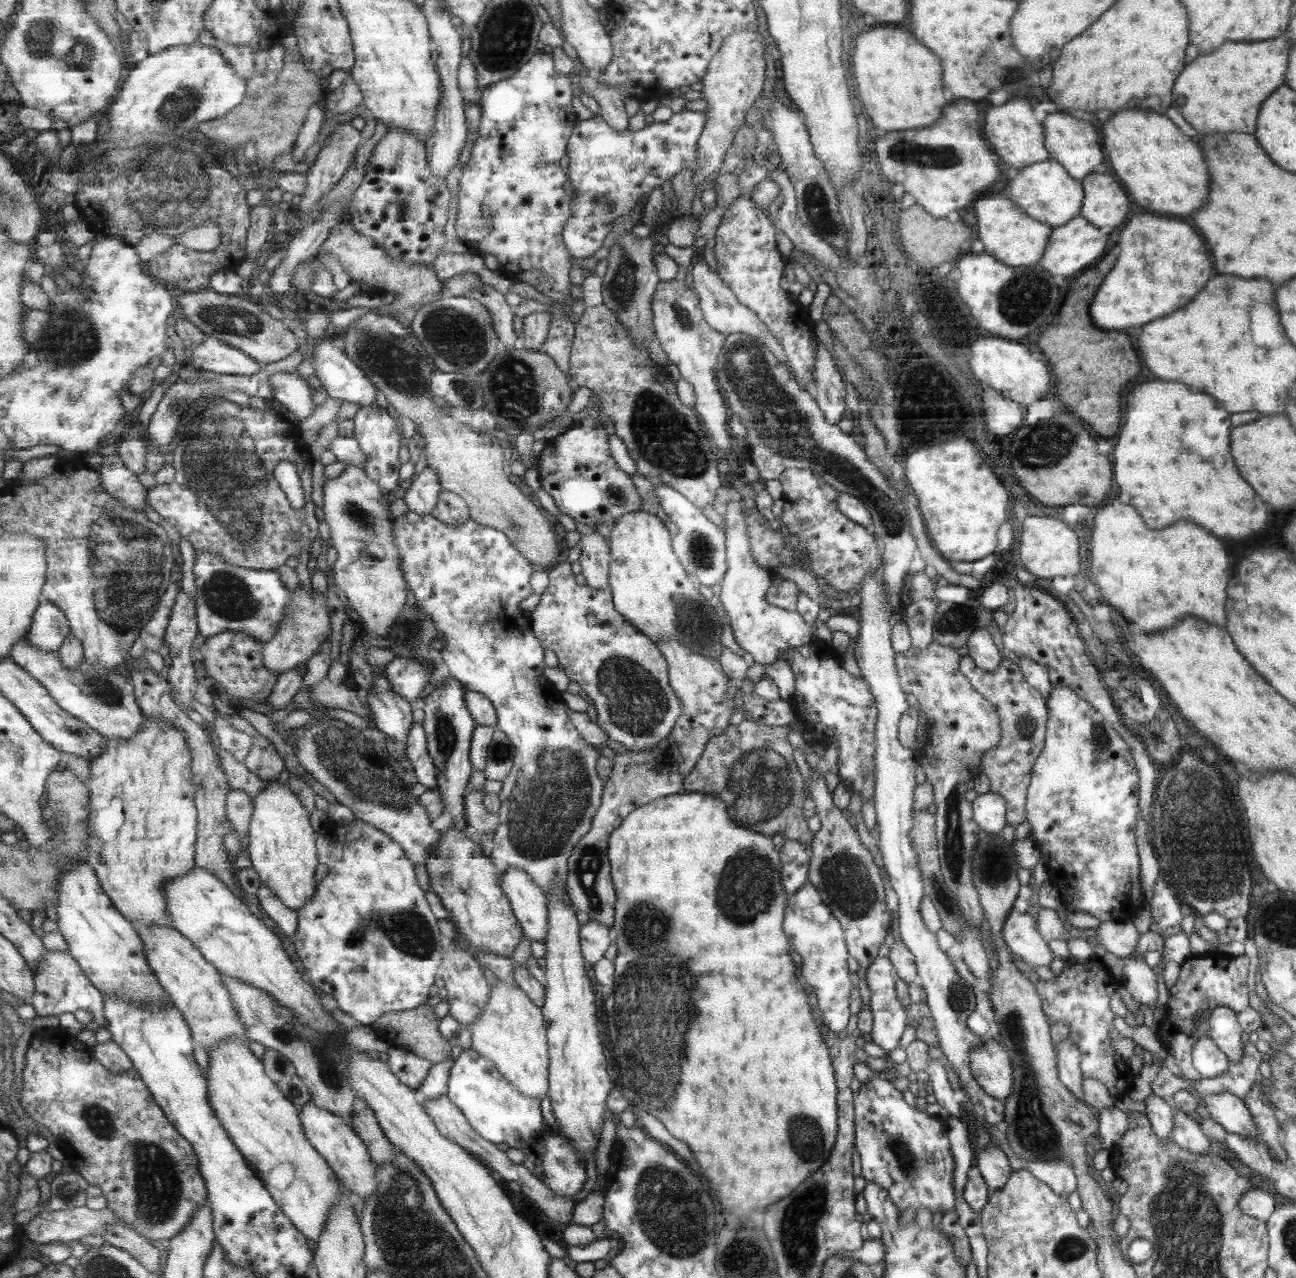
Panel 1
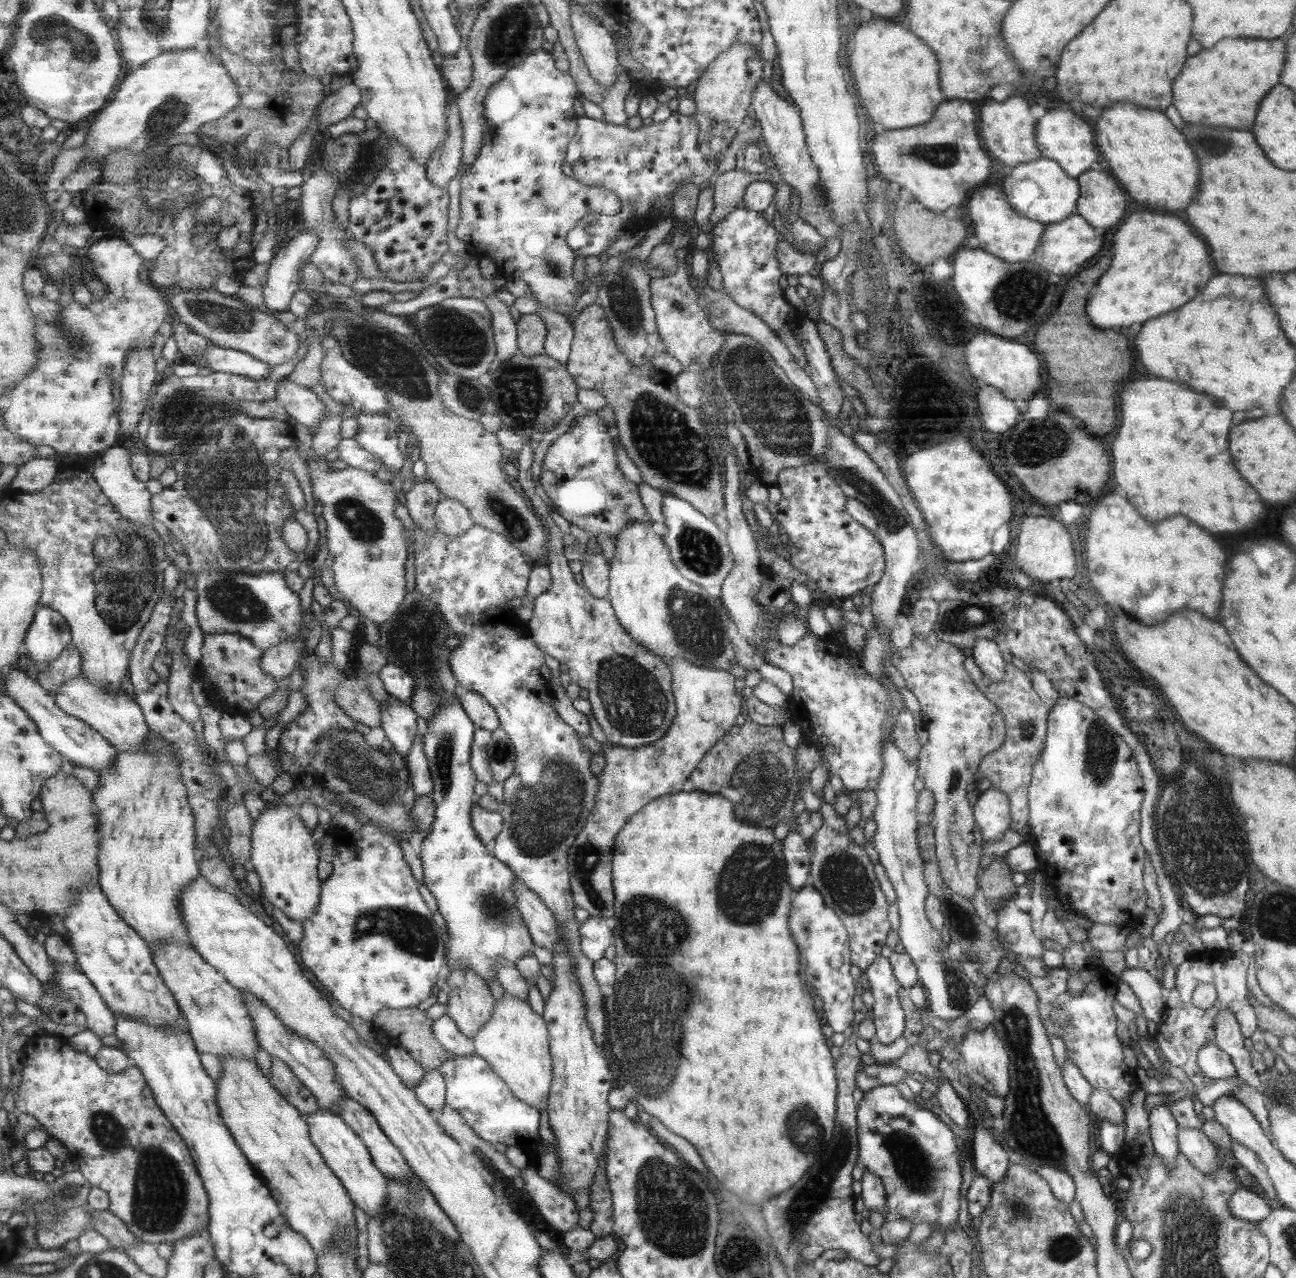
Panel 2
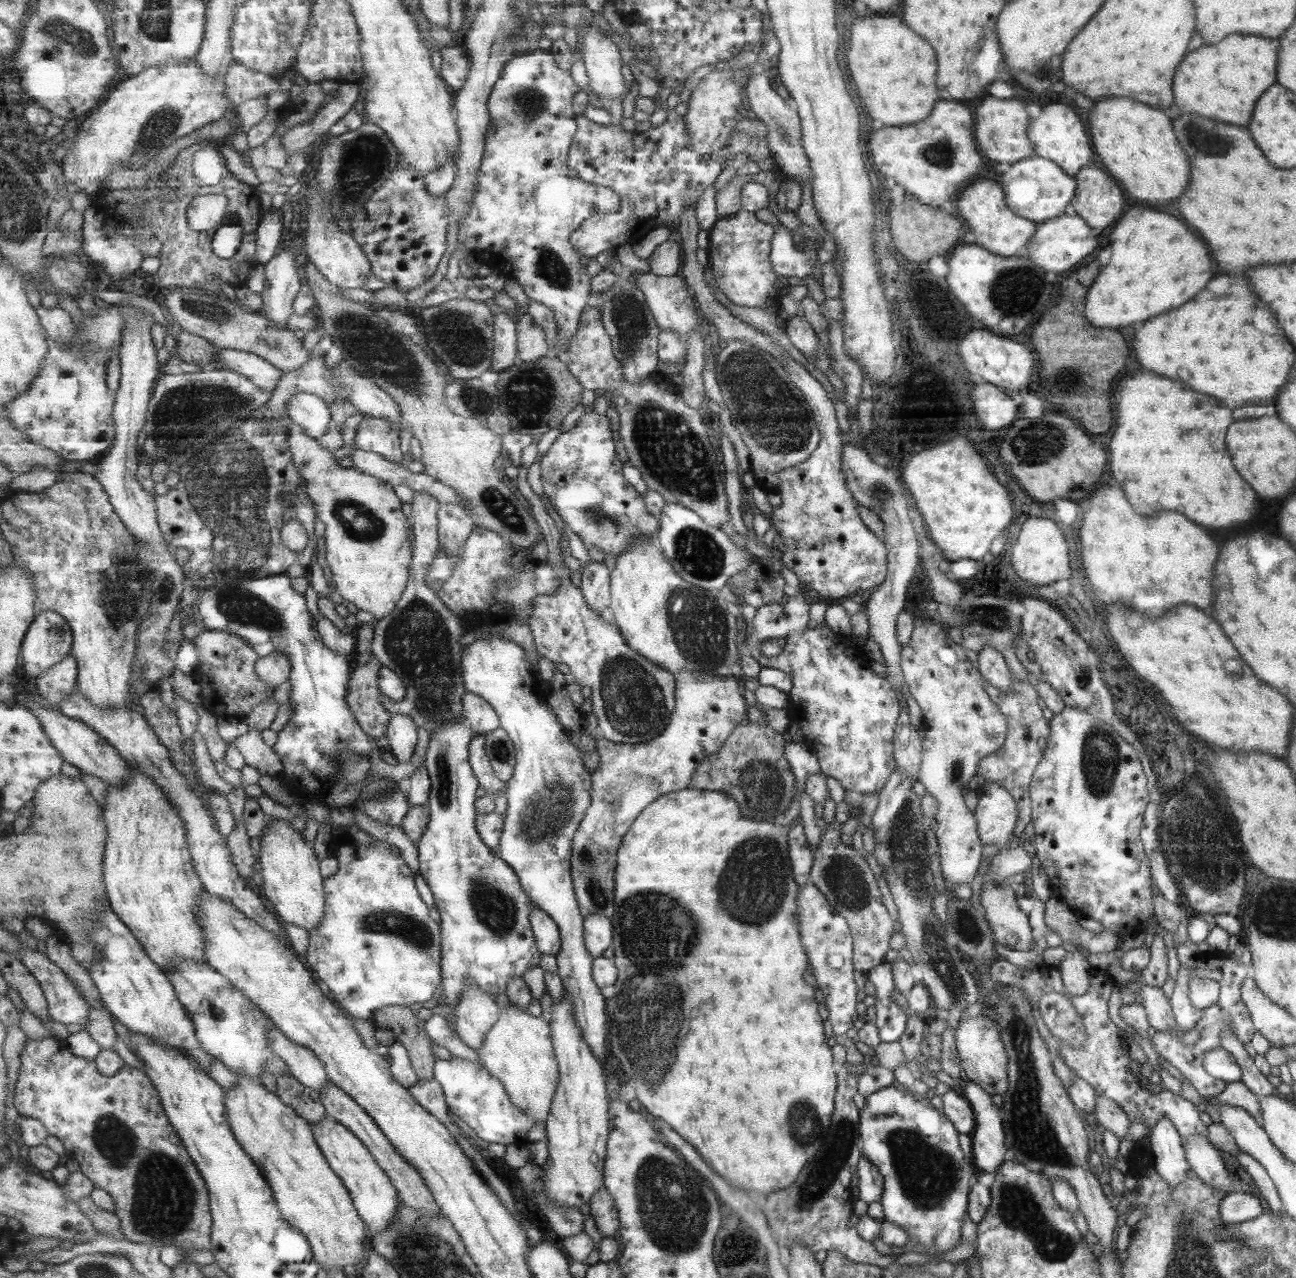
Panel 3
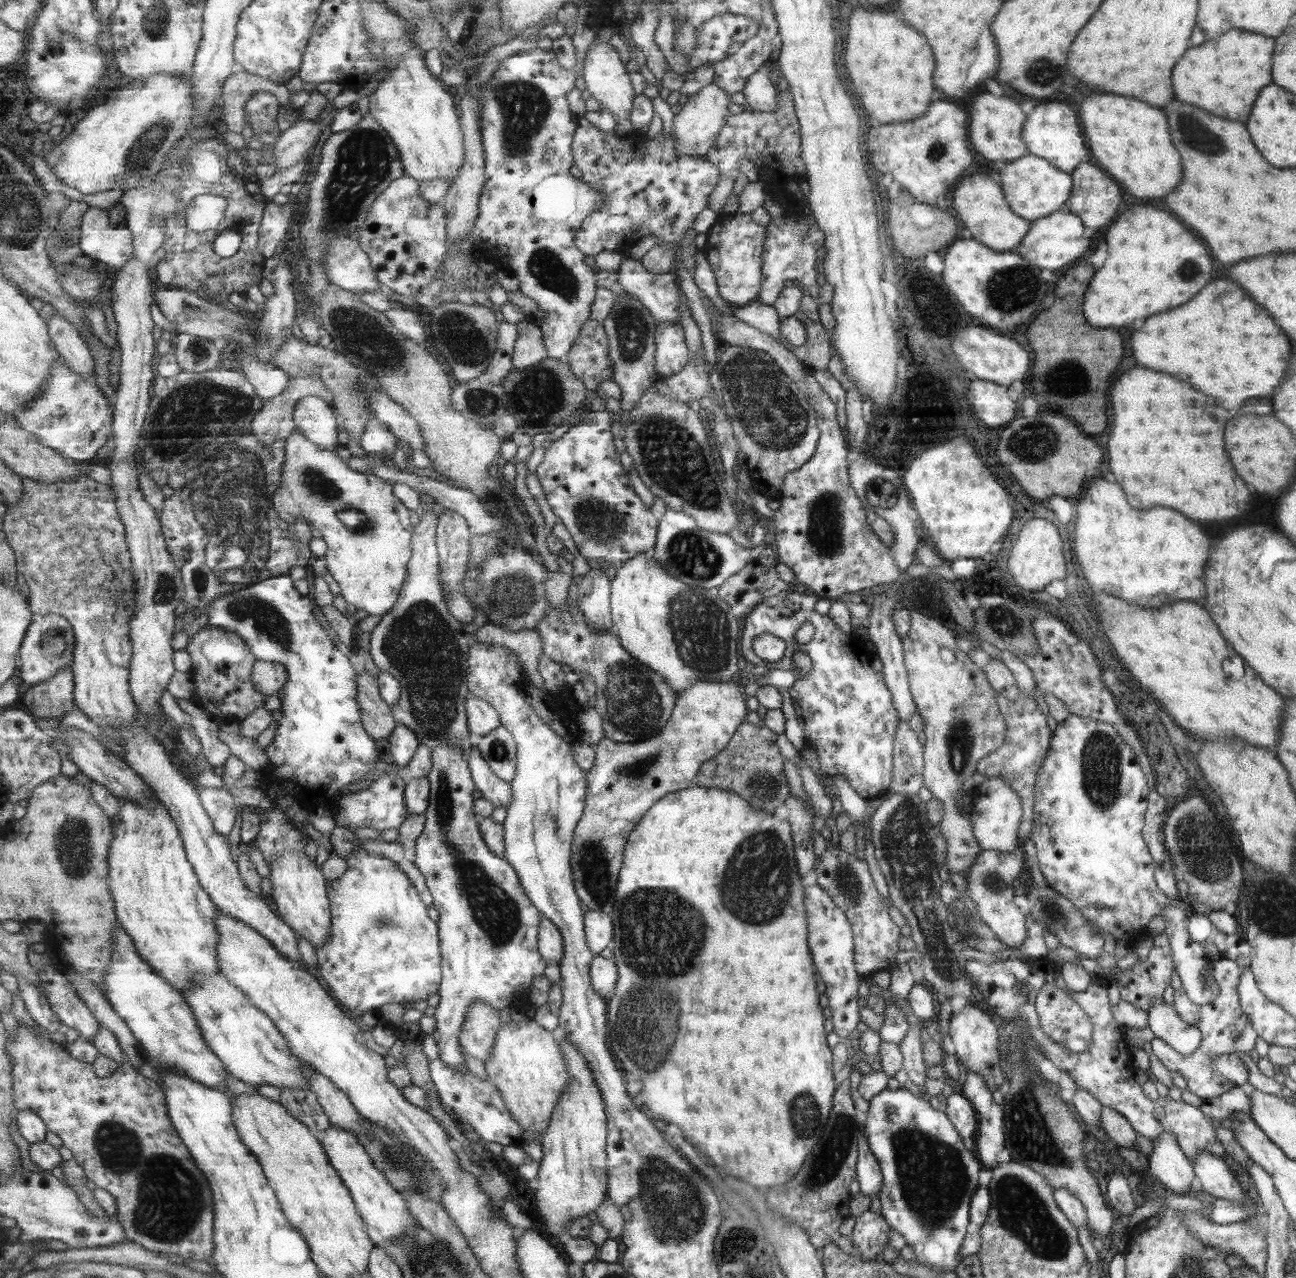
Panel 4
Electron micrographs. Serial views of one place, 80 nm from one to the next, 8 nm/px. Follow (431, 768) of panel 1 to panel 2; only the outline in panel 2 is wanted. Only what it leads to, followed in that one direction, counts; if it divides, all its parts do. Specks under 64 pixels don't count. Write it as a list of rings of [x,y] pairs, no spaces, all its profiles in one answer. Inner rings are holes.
[[[417,737],[415,744],[408,754],[409,762],[407,770],[409,772],[409,780],[416,796],[432,796],[434,791],[434,780],[430,769],[430,762],[427,758],[424,739]]]

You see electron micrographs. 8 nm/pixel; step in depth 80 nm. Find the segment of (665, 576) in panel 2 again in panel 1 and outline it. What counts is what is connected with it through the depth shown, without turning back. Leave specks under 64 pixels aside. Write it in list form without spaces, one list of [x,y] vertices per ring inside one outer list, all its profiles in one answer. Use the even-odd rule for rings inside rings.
[[[642,509],[626,514],[612,527],[610,588],[616,609],[656,644],[664,638],[674,638],[699,656],[718,660],[723,648],[719,644],[719,616],[697,591],[698,583],[679,561],[673,549],[674,536],[662,521]]]

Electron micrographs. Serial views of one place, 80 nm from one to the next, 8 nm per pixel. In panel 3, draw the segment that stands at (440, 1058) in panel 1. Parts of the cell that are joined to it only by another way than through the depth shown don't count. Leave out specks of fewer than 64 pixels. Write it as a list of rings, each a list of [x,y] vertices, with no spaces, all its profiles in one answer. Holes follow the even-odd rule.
[[[406,1006],[383,1007],[374,1012],[373,1024],[377,1030],[393,1032],[396,1041],[408,1048],[420,1082],[433,1080],[434,1066],[439,1059],[433,1055],[433,1040],[425,1031],[426,1022],[417,1018],[415,1013]]]

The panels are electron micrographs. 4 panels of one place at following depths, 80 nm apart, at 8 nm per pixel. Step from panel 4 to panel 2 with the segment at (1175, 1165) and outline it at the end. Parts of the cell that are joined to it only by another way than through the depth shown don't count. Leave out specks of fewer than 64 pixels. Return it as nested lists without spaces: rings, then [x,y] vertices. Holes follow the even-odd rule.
[[[1165,1104],[1157,1105],[1148,1112],[1148,1133],[1152,1139],[1152,1147],[1166,1168],[1174,1166],[1176,1156],[1180,1154],[1177,1144],[1178,1126],[1172,1113]]]

